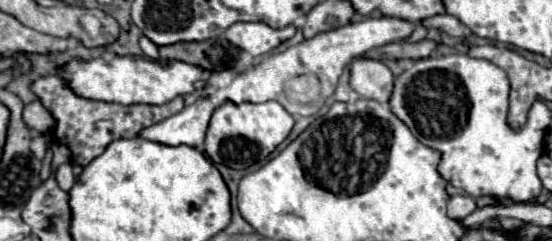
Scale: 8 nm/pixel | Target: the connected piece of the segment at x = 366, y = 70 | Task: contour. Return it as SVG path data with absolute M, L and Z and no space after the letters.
M357 56L349 62L349 74L349 86L363 98L377 102L389 100L395 78L381 60Z

